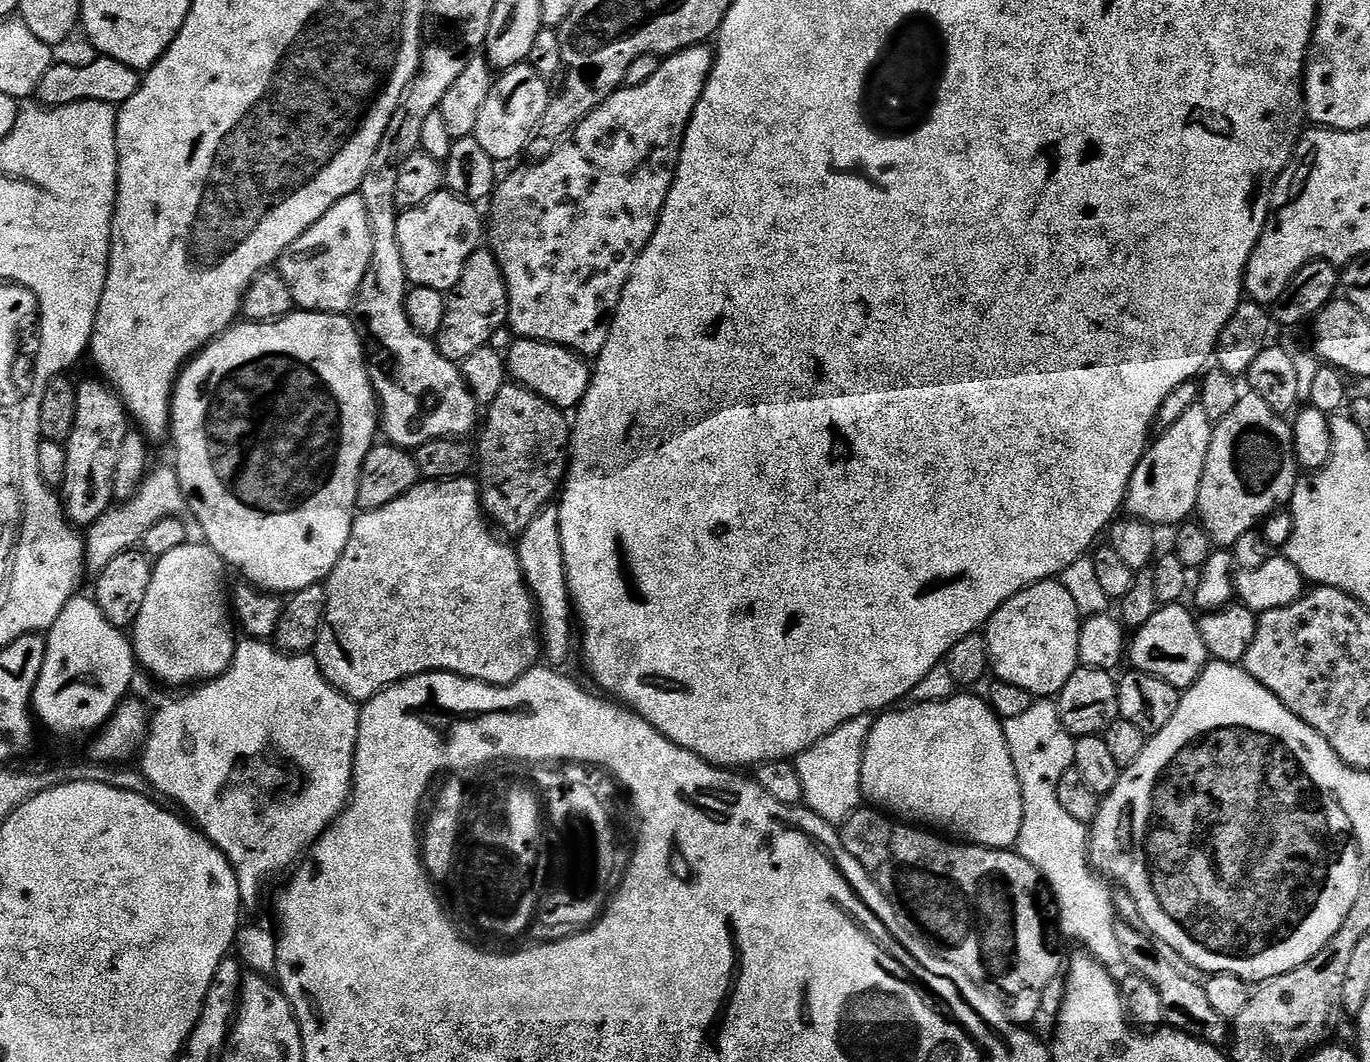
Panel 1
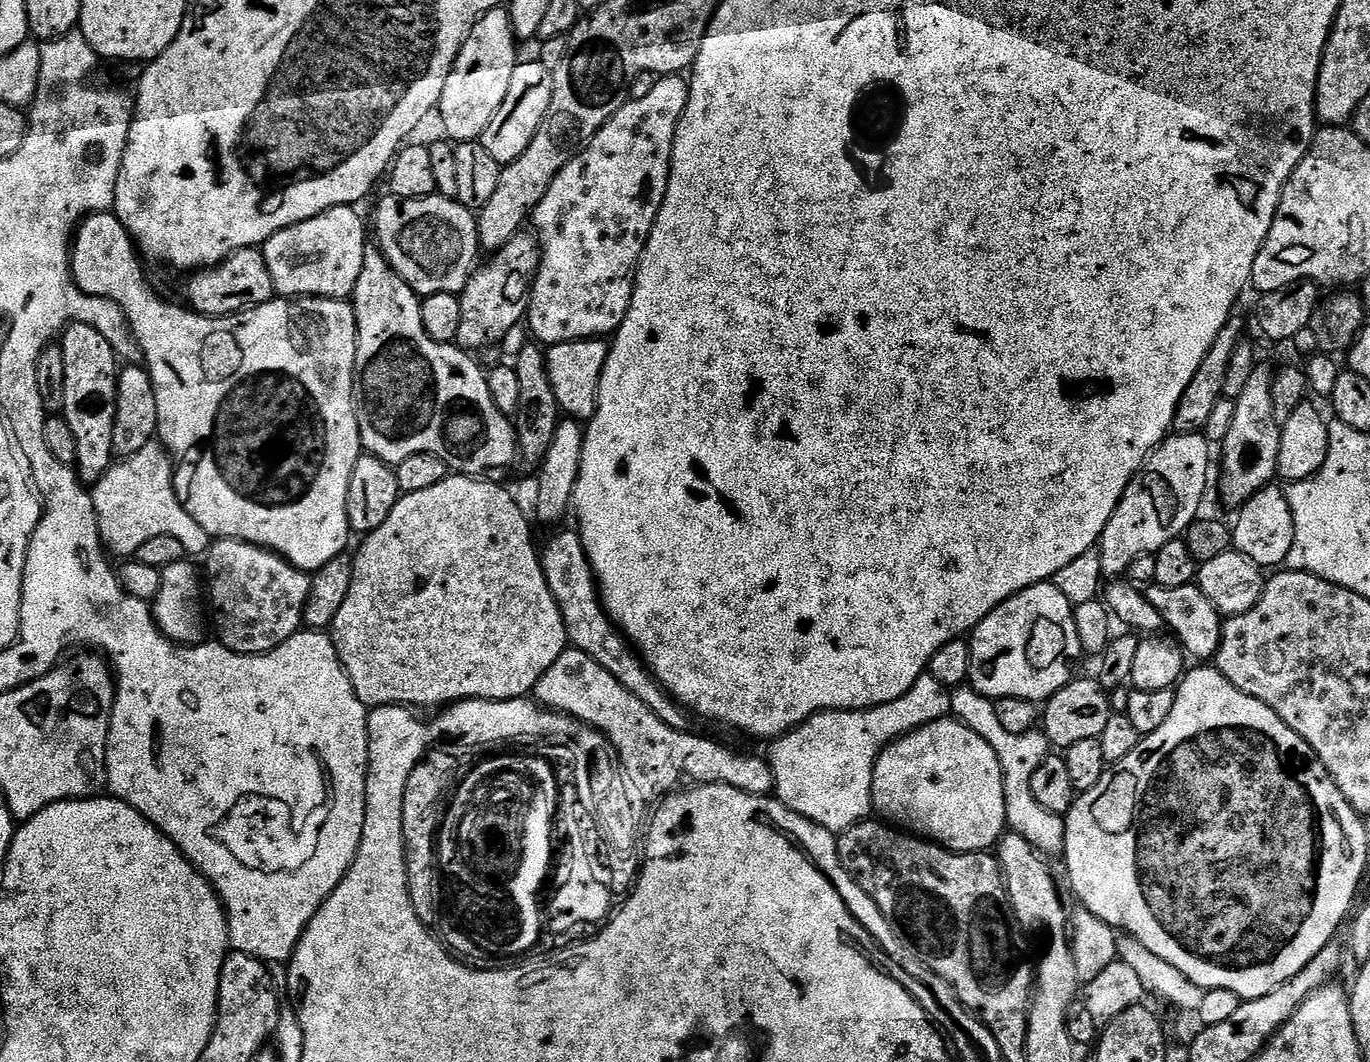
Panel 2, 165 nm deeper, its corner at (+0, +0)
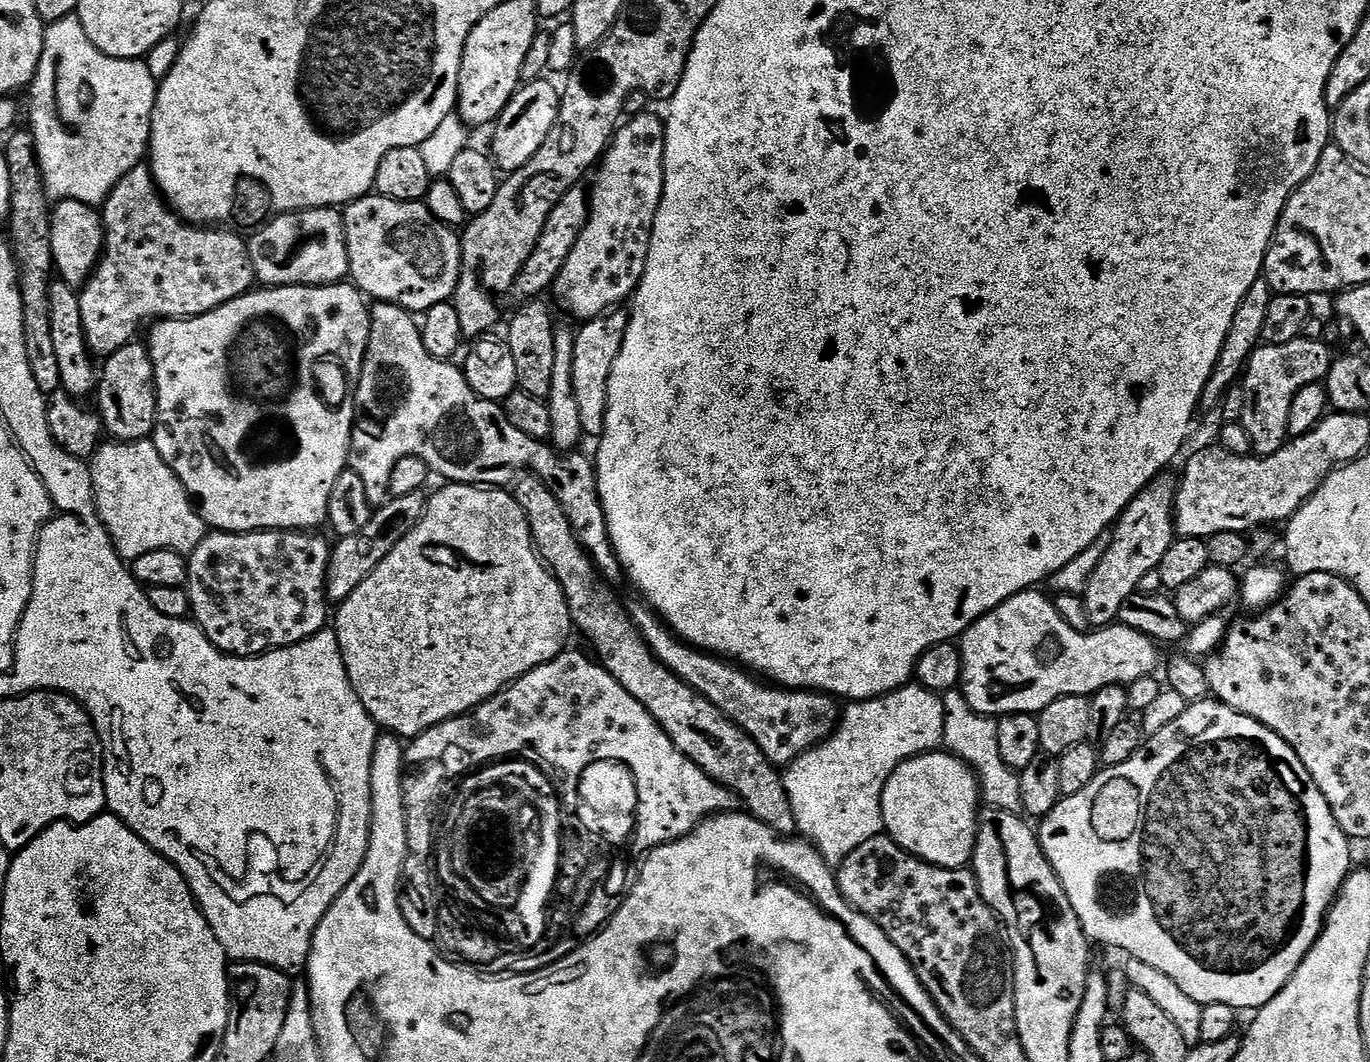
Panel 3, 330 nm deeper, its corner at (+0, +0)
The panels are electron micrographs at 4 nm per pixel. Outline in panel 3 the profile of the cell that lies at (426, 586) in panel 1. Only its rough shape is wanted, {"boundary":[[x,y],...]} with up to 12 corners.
{"boundary":[[451,482],[334,612],[415,738],[565,651],[511,491]]}

